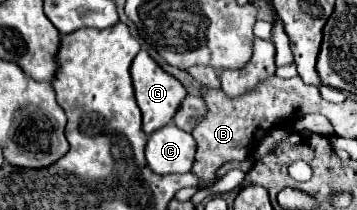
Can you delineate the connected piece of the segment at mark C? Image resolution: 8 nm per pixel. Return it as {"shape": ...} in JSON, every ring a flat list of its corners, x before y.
{"shape":[[169,123,149,135,145,157,151,171,159,175,187,173,195,159,195,139,191,133,175,127,175,123]]}

